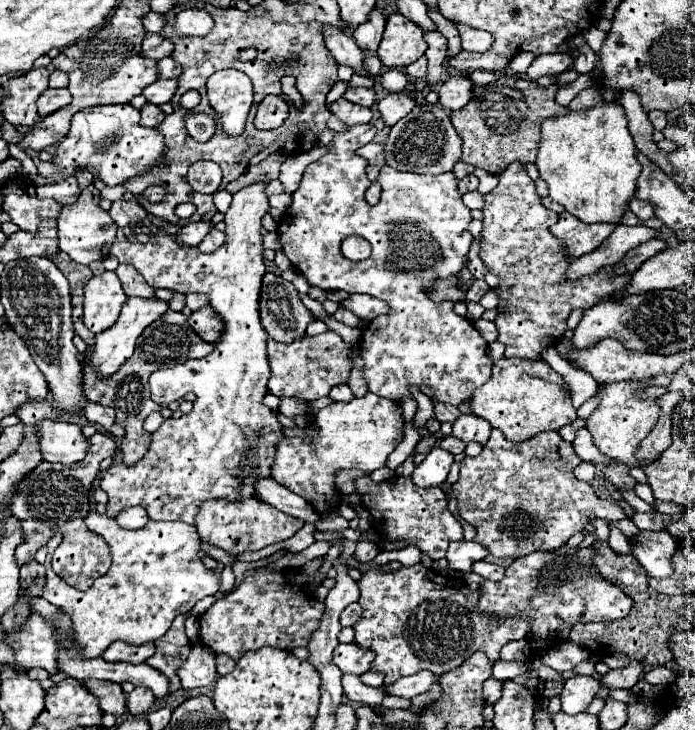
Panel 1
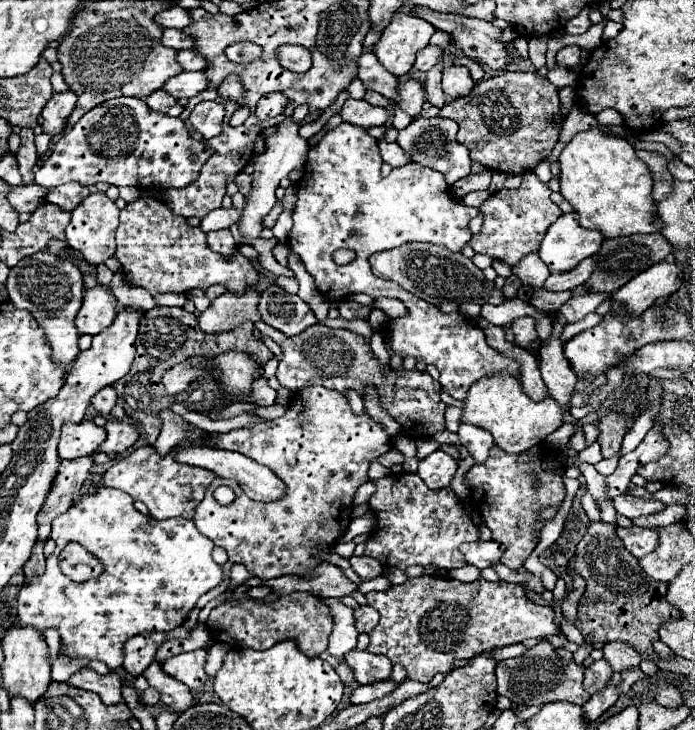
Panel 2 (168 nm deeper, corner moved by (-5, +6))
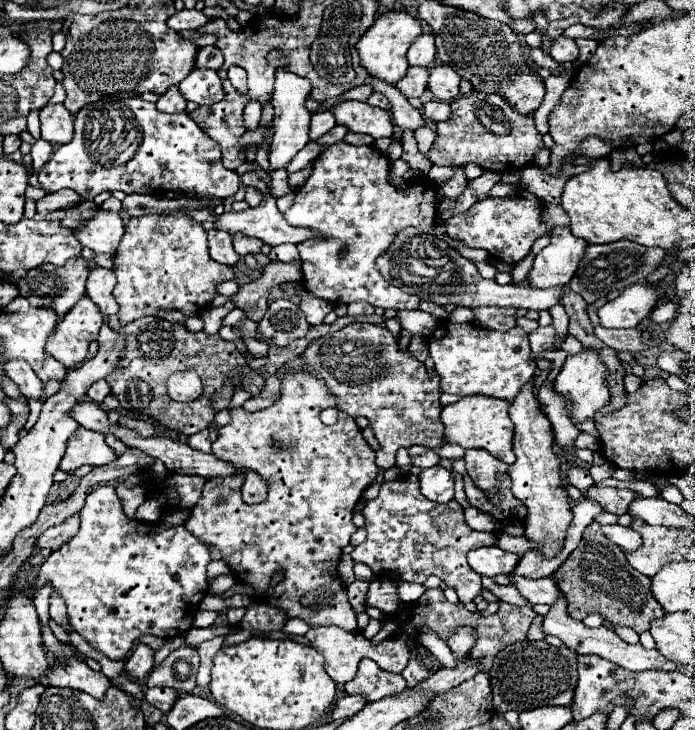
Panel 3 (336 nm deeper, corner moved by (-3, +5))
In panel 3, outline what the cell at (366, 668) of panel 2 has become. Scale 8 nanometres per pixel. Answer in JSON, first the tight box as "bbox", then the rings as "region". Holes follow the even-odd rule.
{"bbox":[346,659,406,701],"region":[[[362,659],[356,677],[346,683],[346,693],[364,693],[368,701],[378,701],[382,697],[400,693],[404,687],[406,681],[402,675],[380,669],[372,659]]]}

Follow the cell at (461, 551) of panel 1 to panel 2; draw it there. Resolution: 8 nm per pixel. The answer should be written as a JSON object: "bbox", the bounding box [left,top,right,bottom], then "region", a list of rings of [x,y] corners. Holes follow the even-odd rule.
{"bbox":[460,540,506,570],"region":[[[478,540],[478,542],[468,542],[468,544],[460,546],[460,552],[466,556],[466,562],[480,570],[492,568],[494,564],[498,564],[504,550],[506,548],[502,548],[502,544],[498,544],[494,540],[490,540],[490,542]]]}

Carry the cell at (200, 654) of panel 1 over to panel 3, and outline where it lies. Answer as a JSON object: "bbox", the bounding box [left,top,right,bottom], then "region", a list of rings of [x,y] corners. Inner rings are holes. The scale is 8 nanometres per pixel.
{"bbox":[146,647,198,693],"region":[[[180,647],[172,651],[156,669],[146,677],[148,687],[172,687],[176,691],[192,693],[196,687],[198,673],[198,653],[192,647]]]}

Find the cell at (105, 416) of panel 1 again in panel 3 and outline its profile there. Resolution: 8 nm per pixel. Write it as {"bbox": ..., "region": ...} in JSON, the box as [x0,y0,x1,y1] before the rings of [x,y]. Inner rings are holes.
{"bbox":[88,381,110,403],"region":[[[96,381],[96,385],[92,385],[90,389],[88,389],[88,397],[94,401],[94,403],[102,403],[108,395],[110,395],[110,385],[106,383],[106,381]]]}

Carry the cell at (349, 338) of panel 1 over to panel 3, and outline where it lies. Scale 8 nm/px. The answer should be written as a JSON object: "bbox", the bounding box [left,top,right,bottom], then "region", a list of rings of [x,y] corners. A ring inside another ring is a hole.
{"bbox":[268,245,300,263],"region":[[[276,245],[276,247],[272,247],[272,251],[268,253],[268,257],[272,261],[276,259],[276,261],[286,261],[286,263],[300,263],[296,245]]]}

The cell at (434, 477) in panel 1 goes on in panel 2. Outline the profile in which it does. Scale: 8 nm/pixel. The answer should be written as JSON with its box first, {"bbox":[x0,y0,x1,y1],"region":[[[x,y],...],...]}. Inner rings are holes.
{"bbox":[418,450,458,490],"region":[[[438,450],[420,462],[418,476],[424,480],[428,488],[440,490],[440,488],[450,486],[456,470],[458,470],[458,462],[446,452]]]}

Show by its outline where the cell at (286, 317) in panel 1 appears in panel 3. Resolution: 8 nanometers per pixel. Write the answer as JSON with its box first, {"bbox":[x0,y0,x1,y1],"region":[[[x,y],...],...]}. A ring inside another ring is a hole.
{"bbox":[258,299,310,345],"region":[[[276,299],[270,303],[266,315],[258,323],[258,333],[276,345],[290,345],[308,333],[310,323],[300,311],[298,303],[290,299]]]}

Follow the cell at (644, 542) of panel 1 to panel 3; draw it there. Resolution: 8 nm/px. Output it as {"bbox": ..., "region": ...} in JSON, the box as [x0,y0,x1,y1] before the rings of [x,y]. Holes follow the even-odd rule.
{"bbox":[602,525,642,551],"region":[[[606,525],[602,527],[602,533],[610,537],[610,541],[614,541],[618,547],[622,547],[624,551],[634,551],[642,545],[642,537],[640,533],[636,533],[630,527],[622,527],[622,525]]]}

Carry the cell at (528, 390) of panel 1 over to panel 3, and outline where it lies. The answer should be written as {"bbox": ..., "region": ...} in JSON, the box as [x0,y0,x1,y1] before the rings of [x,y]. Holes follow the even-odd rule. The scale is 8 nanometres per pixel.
{"bbox":[442,395,514,465],"region":[[[468,395],[462,397],[460,401],[446,405],[442,409],[442,423],[444,423],[444,439],[452,443],[460,443],[464,449],[468,447],[482,447],[496,459],[512,465],[514,463],[514,451],[512,451],[512,441],[514,441],[514,425],[508,417],[508,405],[510,401],[506,399],[496,399],[488,395]]]}

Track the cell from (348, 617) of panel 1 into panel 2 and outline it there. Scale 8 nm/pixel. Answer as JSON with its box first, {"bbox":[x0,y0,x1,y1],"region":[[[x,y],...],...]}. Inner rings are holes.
{"bbox":[354,606,380,632],"region":[[[360,606],[358,610],[354,610],[354,616],[356,616],[356,630],[358,632],[374,630],[380,620],[380,614],[370,606]]]}

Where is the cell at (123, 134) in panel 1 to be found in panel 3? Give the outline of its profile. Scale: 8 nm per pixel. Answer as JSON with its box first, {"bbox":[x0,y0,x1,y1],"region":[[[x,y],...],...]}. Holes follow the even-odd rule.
{"bbox":[38,97,240,199],"region":[[[140,97],[118,99],[114,105],[106,101],[84,107],[74,119],[74,137],[70,143],[58,147],[50,161],[38,173],[40,187],[44,191],[60,191],[64,187],[74,189],[82,199],[94,199],[102,191],[124,191],[124,193],[148,193],[156,197],[202,197],[212,195],[224,199],[234,195],[240,185],[236,171],[228,171],[222,165],[220,145],[212,141],[202,129],[188,117],[188,113],[168,115]]]}

